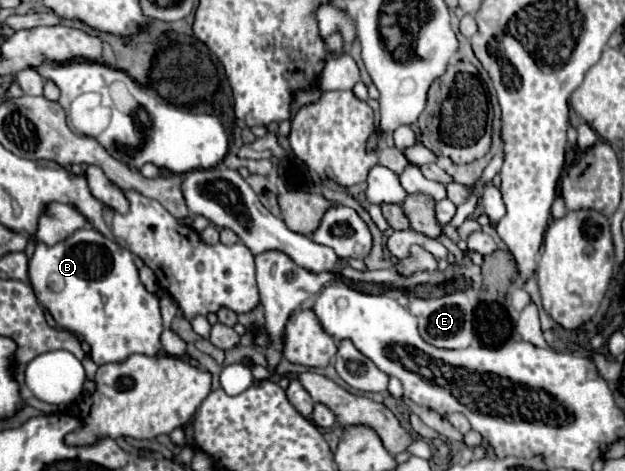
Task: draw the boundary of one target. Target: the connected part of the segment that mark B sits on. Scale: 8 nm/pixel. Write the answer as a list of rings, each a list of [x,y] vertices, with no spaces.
[[[94,227],[78,229],[74,235],[52,247],[38,243],[28,263],[28,281],[38,303],[54,317],[54,321],[66,331],[80,335],[90,345],[90,359],[96,365],[122,363],[134,353],[142,355],[160,353],[162,349],[160,335],[164,327],[158,297],[154,293],[148,293],[140,283],[132,253],[114,243],[112,239],[104,237]]]

